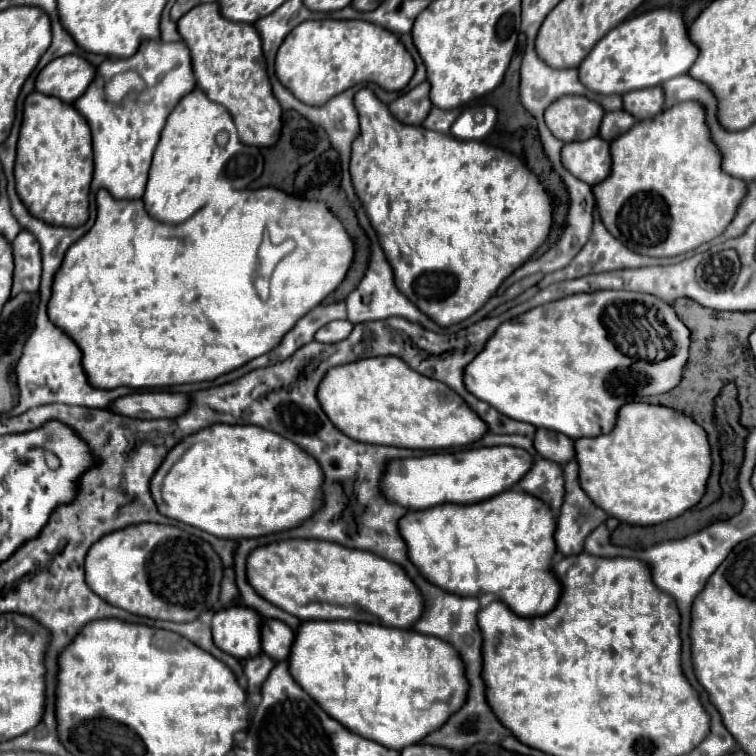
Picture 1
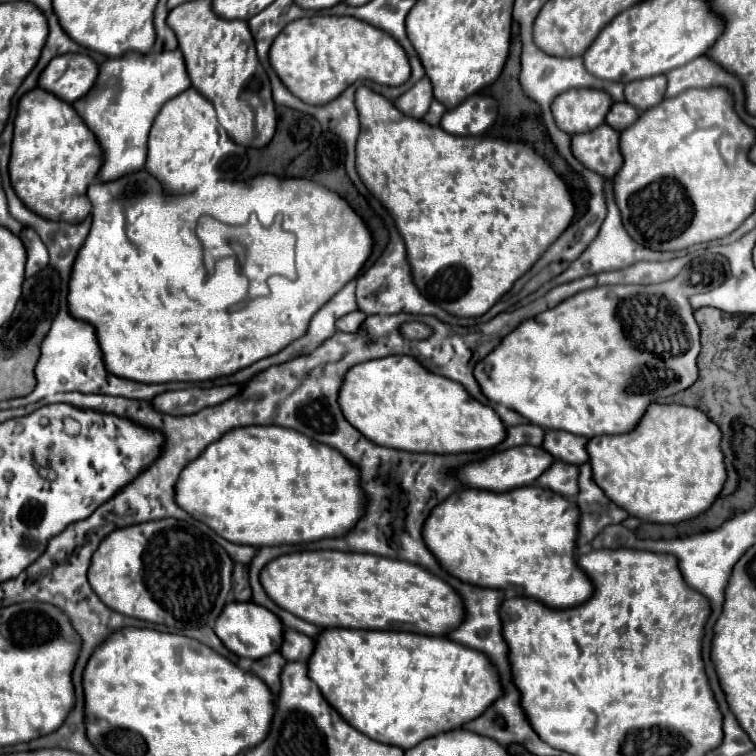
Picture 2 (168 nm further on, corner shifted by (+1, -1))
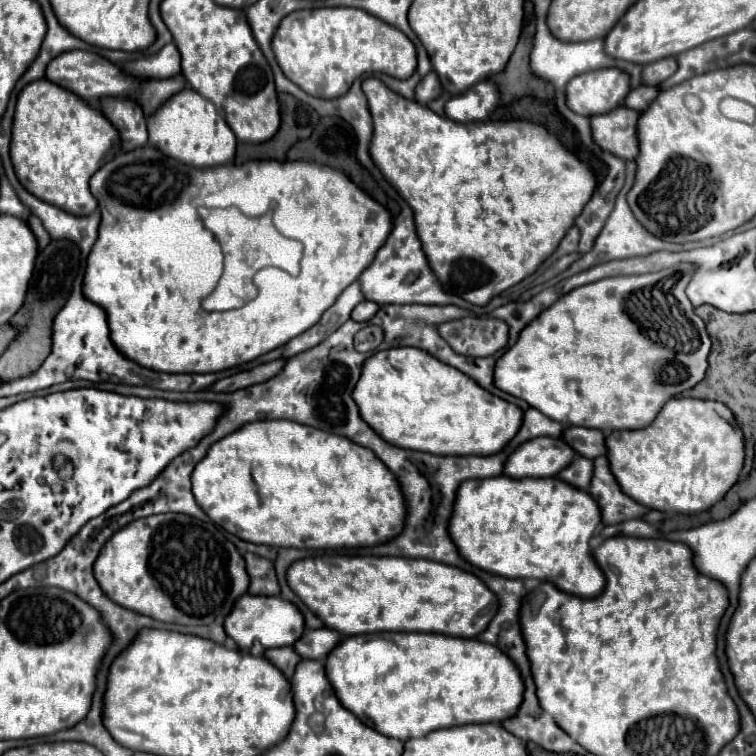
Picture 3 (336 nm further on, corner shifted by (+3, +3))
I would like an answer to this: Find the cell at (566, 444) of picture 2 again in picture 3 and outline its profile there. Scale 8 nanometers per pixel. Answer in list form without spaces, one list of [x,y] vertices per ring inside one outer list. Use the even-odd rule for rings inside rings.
[[[567,427],[563,433],[563,439],[567,439],[567,443],[571,443],[571,447],[575,447],[577,453],[587,459],[595,459],[595,457],[607,453],[605,435],[599,429]]]

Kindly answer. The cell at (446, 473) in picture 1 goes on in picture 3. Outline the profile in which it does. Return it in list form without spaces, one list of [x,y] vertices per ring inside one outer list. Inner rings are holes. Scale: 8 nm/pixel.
[[[553,437],[531,439],[507,459],[507,477],[555,477],[575,459],[575,451],[563,441]]]

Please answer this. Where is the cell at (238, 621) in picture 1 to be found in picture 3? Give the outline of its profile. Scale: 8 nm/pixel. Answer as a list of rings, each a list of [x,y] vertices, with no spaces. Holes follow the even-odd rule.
[[[245,593],[237,599],[233,611],[225,619],[225,631],[237,643],[237,647],[243,651],[251,649],[253,643],[261,643],[263,649],[269,649],[269,647],[293,645],[303,635],[305,621],[303,621],[301,611],[293,603],[289,603],[281,597],[265,597],[265,595]]]

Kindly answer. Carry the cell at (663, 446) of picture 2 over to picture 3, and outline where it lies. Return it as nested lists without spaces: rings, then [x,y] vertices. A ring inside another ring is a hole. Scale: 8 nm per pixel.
[[[681,397],[667,401],[649,427],[609,433],[607,455],[617,483],[637,503],[657,511],[699,513],[719,503],[737,483],[745,461],[743,441],[743,431],[727,405]]]

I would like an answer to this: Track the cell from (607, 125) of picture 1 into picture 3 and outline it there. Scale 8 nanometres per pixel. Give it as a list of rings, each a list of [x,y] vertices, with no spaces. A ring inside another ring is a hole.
[[[641,85],[637,89],[633,89],[627,99],[625,99],[625,105],[631,107],[631,109],[637,109],[637,111],[645,111],[659,95],[659,87],[653,87],[653,85]]]

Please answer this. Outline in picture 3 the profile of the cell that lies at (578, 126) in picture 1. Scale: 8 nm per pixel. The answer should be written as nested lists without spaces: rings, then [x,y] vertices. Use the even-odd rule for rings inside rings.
[[[597,69],[571,79],[567,105],[571,111],[593,117],[619,107],[631,89],[631,77],[623,69]]]

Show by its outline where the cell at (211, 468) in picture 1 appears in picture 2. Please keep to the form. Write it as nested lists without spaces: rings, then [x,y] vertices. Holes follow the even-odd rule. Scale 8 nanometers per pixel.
[[[239,427],[239,429],[231,429],[229,433],[225,433],[221,439],[213,441],[211,445],[205,447],[205,451],[193,459],[189,463],[189,467],[185,467],[177,479],[175,485],[175,503],[187,511],[193,519],[205,523],[207,527],[211,527],[217,535],[221,535],[223,539],[237,543],[237,545],[251,545],[251,547],[261,547],[261,545],[283,545],[283,543],[309,543],[309,541],[317,541],[323,537],[339,537],[345,535],[345,531],[349,531],[353,527],[353,523],[357,523],[357,519],[361,517],[361,503],[365,503],[361,499],[361,487],[357,487],[357,469],[345,461],[345,457],[339,455],[339,451],[317,443],[293,429],[285,429],[285,427]]]

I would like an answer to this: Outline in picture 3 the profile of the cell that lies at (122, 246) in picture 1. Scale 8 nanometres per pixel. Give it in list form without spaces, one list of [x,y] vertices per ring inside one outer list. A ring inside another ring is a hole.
[[[137,147],[133,151],[123,151],[119,153],[115,159],[111,159],[109,163],[105,163],[93,177],[91,177],[91,193],[97,197],[99,207],[101,207],[101,227],[99,227],[99,239],[95,243],[95,247],[89,253],[87,259],[87,273],[83,279],[83,293],[87,299],[95,301],[97,305],[101,305],[107,311],[107,319],[109,319],[109,329],[111,329],[111,339],[115,343],[115,347],[119,347],[119,351],[137,361],[139,365],[147,367],[147,369],[155,369],[155,371],[163,371],[163,373],[215,373],[215,371],[223,371],[235,365],[243,365],[275,347],[285,345],[289,339],[301,335],[303,331],[307,331],[309,327],[313,327],[325,309],[329,309],[335,299],[341,295],[341,291],[351,285],[353,281],[359,279],[359,275],[371,265],[371,259],[375,259],[377,249],[385,243],[387,235],[391,233],[393,221],[391,221],[391,213],[377,203],[375,199],[371,199],[363,189],[359,189],[343,171],[337,171],[333,167],[327,165],[317,165],[317,163],[309,163],[309,161],[276,161],[276,160],[251,160],[241,165],[227,164],[221,167],[211,167],[211,169],[199,169],[193,165],[185,165],[169,155],[163,155],[159,149],[155,147]],[[197,205],[199,207],[239,207],[243,213],[247,215],[263,215],[267,211],[271,211],[271,221],[275,225],[275,229],[281,235],[287,235],[291,239],[297,239],[303,243],[303,259],[301,259],[301,273],[291,275],[279,267],[263,267],[259,269],[255,275],[255,287],[257,287],[257,297],[253,301],[249,301],[247,305],[239,307],[239,309],[229,309],[229,311],[203,311],[201,307],[201,297],[199,297],[199,241],[203,241],[201,235],[201,219],[197,213]]]

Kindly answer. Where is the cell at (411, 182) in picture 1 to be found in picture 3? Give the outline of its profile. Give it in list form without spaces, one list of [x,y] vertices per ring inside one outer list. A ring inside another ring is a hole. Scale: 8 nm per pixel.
[[[375,77],[363,81],[363,91],[367,95],[367,101],[369,101],[369,107],[371,107],[371,115],[373,115],[373,127],[375,127],[373,141],[371,141],[371,157],[373,157],[373,161],[377,163],[377,167],[381,169],[385,179],[391,185],[395,185],[395,189],[401,193],[401,197],[411,205],[411,209],[415,213],[417,235],[419,235],[419,239],[423,243],[423,251],[425,251],[425,255],[429,259],[431,269],[439,277],[443,289],[463,297],[465,301],[469,301],[473,305],[487,305],[495,295],[499,295],[501,291],[505,291],[505,289],[517,285],[519,281],[523,281],[525,277],[529,277],[557,249],[557,245],[565,237],[567,229],[573,227],[573,223],[581,215],[585,203],[597,191],[597,177],[595,177],[593,169],[587,163],[583,163],[575,153],[565,149],[559,143],[559,139],[547,127],[543,127],[539,123],[525,121],[525,119],[457,123],[457,121],[453,121],[449,117],[437,115],[427,105],[421,105],[421,103],[417,103],[413,99],[401,97],[399,93],[391,91],[381,79],[375,79]]]

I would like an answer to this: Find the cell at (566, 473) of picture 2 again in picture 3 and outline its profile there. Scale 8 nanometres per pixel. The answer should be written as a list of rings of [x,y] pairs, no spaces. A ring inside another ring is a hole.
[[[575,457],[575,463],[571,463],[571,467],[563,469],[559,473],[559,477],[571,485],[575,485],[577,489],[587,489],[587,485],[591,485],[591,477],[593,477],[593,461],[585,459],[585,457]]]

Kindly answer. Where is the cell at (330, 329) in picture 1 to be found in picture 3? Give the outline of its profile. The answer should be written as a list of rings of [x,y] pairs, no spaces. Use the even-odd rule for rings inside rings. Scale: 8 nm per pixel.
[[[361,301],[361,303],[353,309],[351,319],[355,319],[355,321],[369,321],[377,311],[379,311],[379,305],[377,305],[377,303],[373,303],[373,301]]]

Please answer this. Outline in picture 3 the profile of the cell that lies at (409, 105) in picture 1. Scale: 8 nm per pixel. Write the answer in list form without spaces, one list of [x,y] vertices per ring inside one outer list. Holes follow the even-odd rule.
[[[431,71],[427,77],[423,77],[423,81],[417,85],[417,91],[415,91],[415,99],[423,105],[427,105],[429,101],[437,99],[439,95],[443,93],[443,87],[441,87],[441,81],[437,77],[435,71]]]

